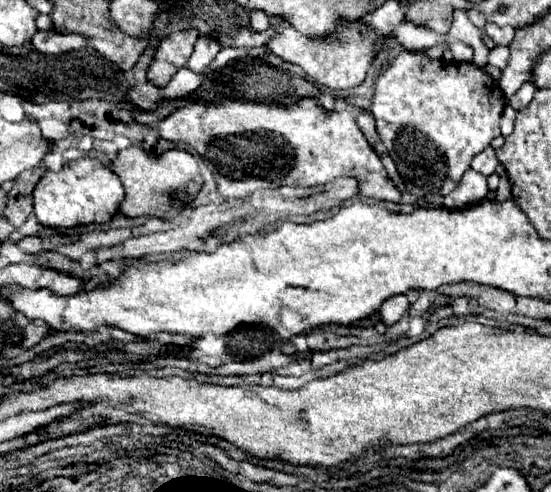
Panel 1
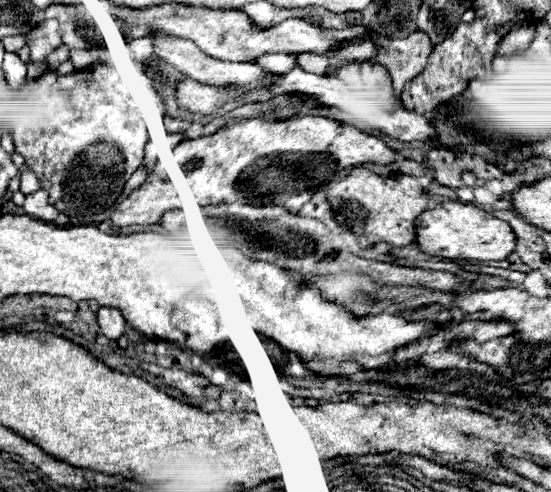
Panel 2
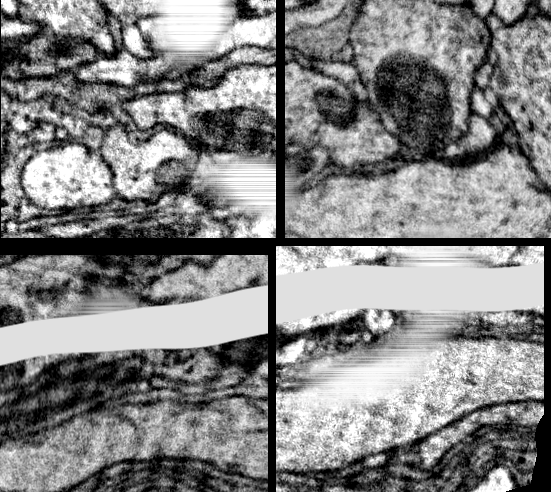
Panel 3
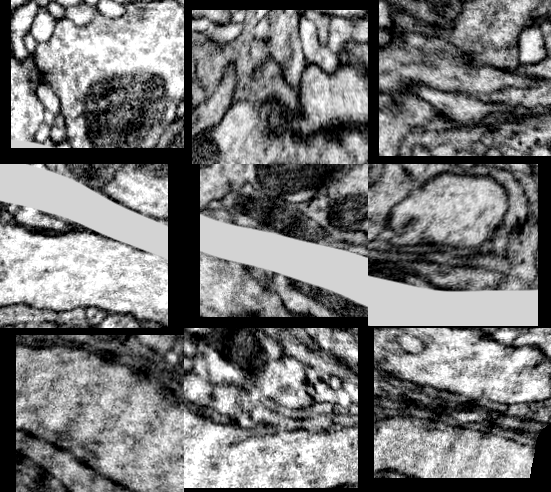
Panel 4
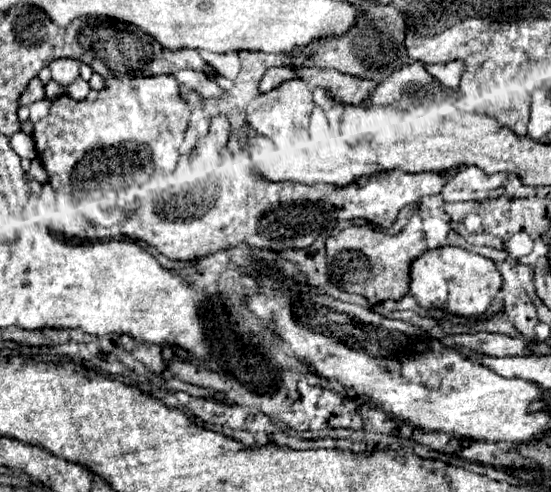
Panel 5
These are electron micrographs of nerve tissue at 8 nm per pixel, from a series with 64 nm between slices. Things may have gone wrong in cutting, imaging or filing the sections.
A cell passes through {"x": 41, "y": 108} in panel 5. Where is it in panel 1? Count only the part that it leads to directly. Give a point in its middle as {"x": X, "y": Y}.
{"x": 498, "y": 57}

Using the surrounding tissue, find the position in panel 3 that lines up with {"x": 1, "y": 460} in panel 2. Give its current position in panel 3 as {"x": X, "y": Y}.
{"x": 501, "y": 429}

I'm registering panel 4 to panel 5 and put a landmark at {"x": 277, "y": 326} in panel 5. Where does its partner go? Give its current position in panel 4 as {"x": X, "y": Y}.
{"x": 271, "y": 288}

